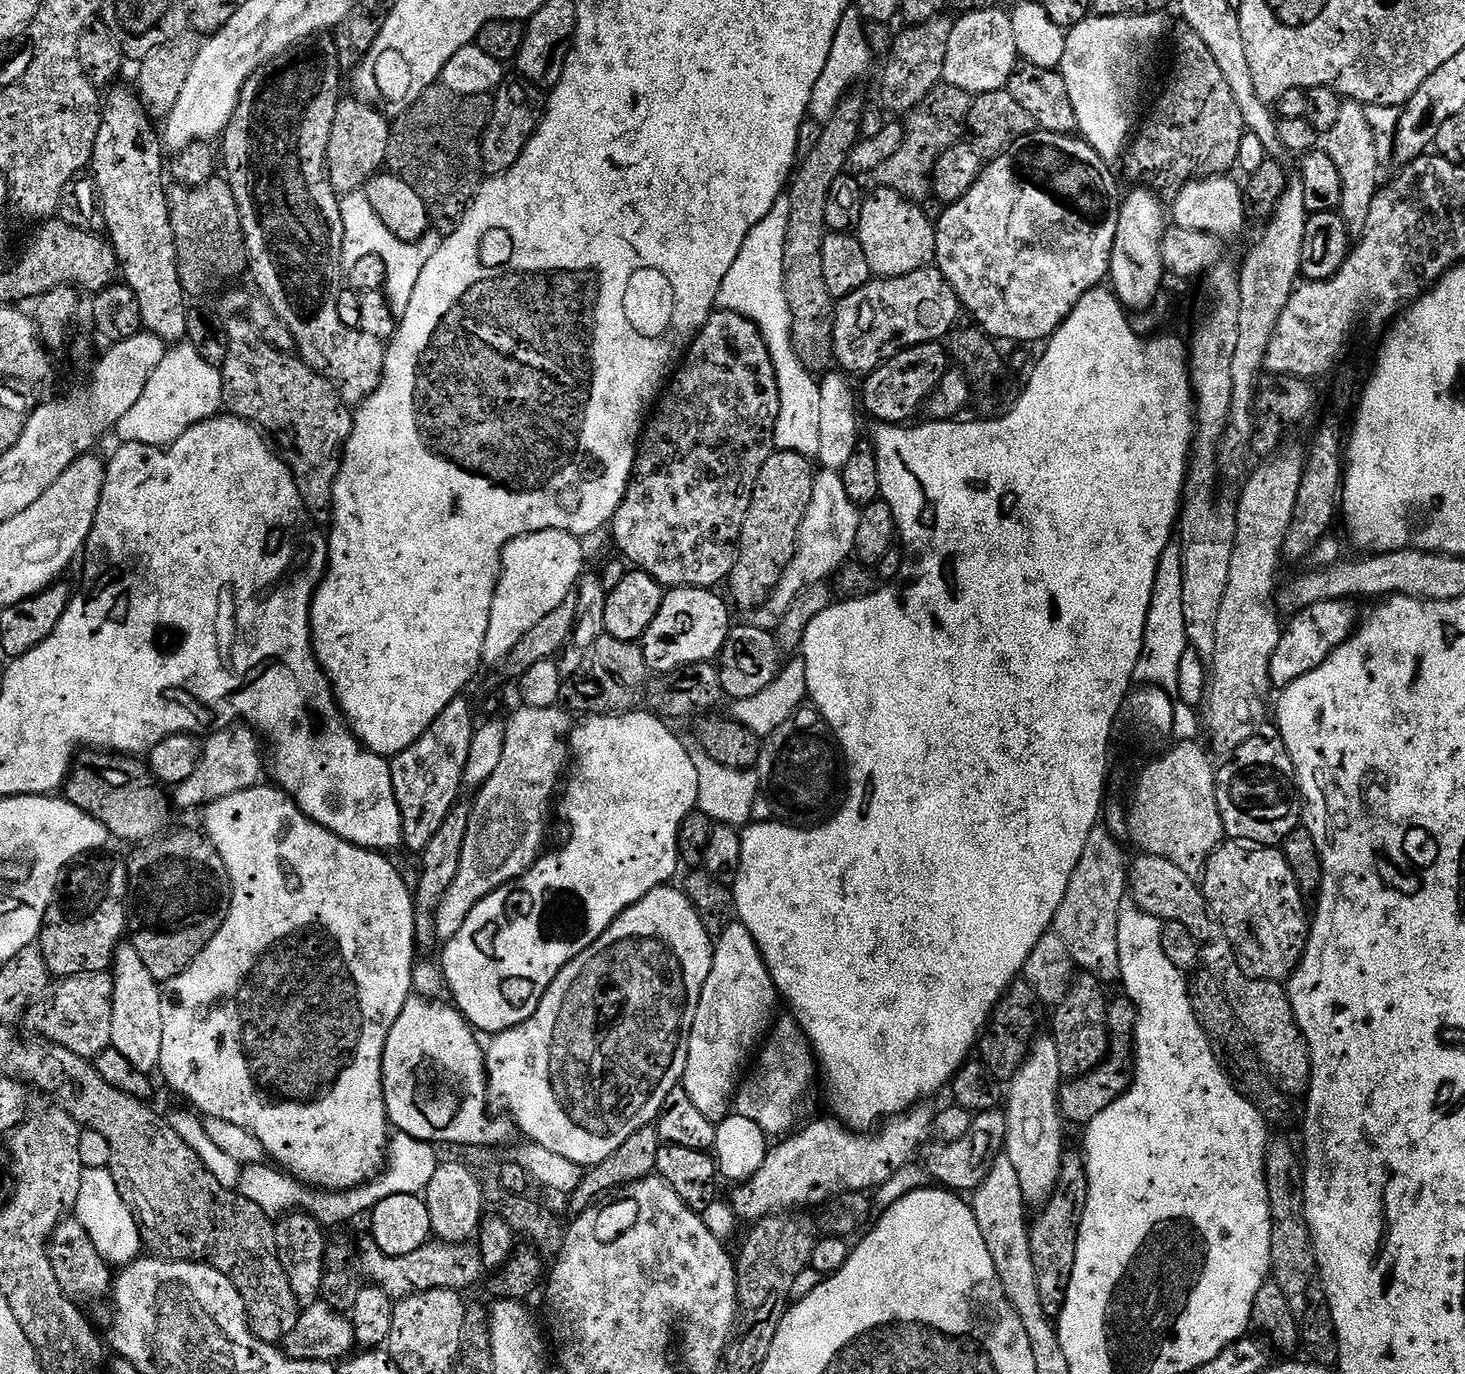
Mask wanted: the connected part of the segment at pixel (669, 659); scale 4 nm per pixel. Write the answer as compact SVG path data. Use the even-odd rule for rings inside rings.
M695 586L671 587L663 598L659 606L658 614L654 616L654 621L644 632L641 641L641 648L647 665L654 669L662 664L680 664L684 660L688 662L697 660L712 660L723 653L730 638L730 627L728 628L728 618L722 614L722 602L713 589L695 588Z

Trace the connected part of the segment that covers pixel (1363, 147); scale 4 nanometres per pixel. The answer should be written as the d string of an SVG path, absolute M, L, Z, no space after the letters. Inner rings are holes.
M1345 101L1339 110L1337 124L1327 133L1328 144L1324 148L1335 164L1343 186L1339 207L1340 215L1342 214L1354 232L1363 228L1366 214L1370 210L1370 203L1373 202L1380 186L1376 182L1376 160L1370 153L1376 148L1376 140L1366 118L1366 112L1367 109L1356 101Z

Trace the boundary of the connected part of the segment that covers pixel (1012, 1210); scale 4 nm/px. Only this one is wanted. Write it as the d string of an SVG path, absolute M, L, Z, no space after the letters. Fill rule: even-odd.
M1005 1152L997 1153L992 1158L984 1182L973 1193L970 1203L988 1248L995 1255L1003 1256L1002 1260L1007 1270L1004 1280L1010 1284L1008 1288L1014 1300L1032 1298L1032 1294L1038 1293L1038 1283L1037 1272L1032 1262L1028 1218L1026 1220L1028 1201L1023 1196L1020 1179L1014 1170L1013 1163Z

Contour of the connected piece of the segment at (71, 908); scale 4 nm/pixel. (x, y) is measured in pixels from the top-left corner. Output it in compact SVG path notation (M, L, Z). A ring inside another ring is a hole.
M116 872L106 882L88 881L84 890L85 896L71 905L52 904L46 909L36 944L53 977L101 975L113 965L128 914L127 877Z

